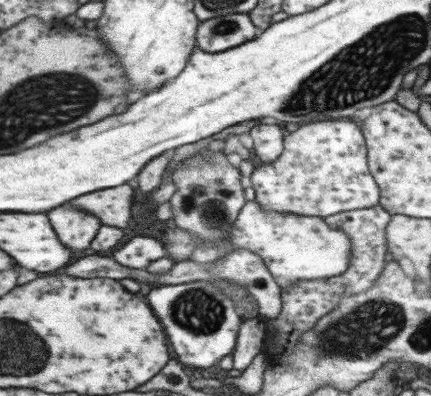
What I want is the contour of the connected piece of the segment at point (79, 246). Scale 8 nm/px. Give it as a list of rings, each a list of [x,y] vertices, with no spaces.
[[[69,204],[61,206],[57,210],[51,210],[49,218],[51,218],[61,242],[65,242],[65,246],[69,246],[75,252],[87,250],[102,227],[99,218],[73,210]]]

